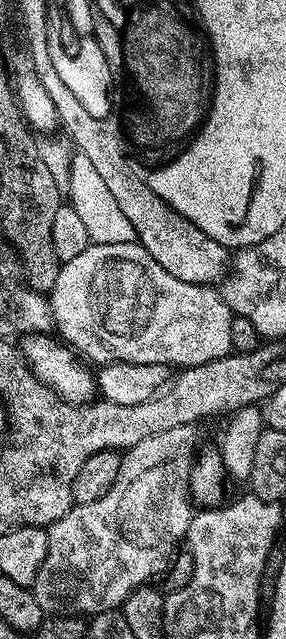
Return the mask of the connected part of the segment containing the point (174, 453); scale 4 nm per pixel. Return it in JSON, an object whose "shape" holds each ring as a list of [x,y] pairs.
{"shape":[[[193,424],[173,426],[173,430],[161,430],[161,434],[153,434],[153,438],[145,438],[145,442],[137,442],[137,446],[126,449],[122,453],[123,461],[121,462],[121,470],[117,474],[117,482],[113,482],[113,486],[109,486],[109,494],[97,498],[97,502],[75,504],[67,511],[65,518],[61,518],[58,522],[47,528],[49,550],[33,585],[37,602],[41,602],[41,610],[45,614],[50,614],[52,617],[77,616],[80,618],[90,618],[96,616],[99,612],[113,612],[122,609],[125,598],[129,598],[129,594],[133,594],[133,590],[144,587],[150,581],[147,580],[150,576],[156,575],[155,577],[158,577],[164,571],[169,557],[184,543],[187,531],[189,530],[189,522],[193,515],[191,467],[197,459],[197,447],[195,448],[195,443],[199,440],[199,430]]]}

